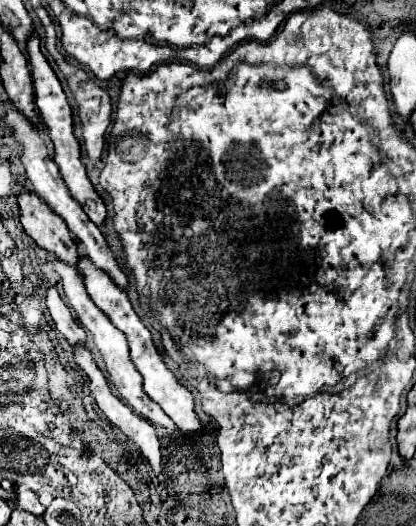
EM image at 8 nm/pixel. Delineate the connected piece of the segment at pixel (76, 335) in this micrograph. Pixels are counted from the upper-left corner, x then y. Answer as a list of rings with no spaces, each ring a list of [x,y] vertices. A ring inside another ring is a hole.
[[[48,287],[48,295],[46,295],[46,307],[56,323],[56,329],[68,339],[68,343],[84,343],[86,345],[86,331],[84,327],[80,327],[70,309],[66,307],[66,303],[62,301],[60,293],[56,291],[56,287]]]

